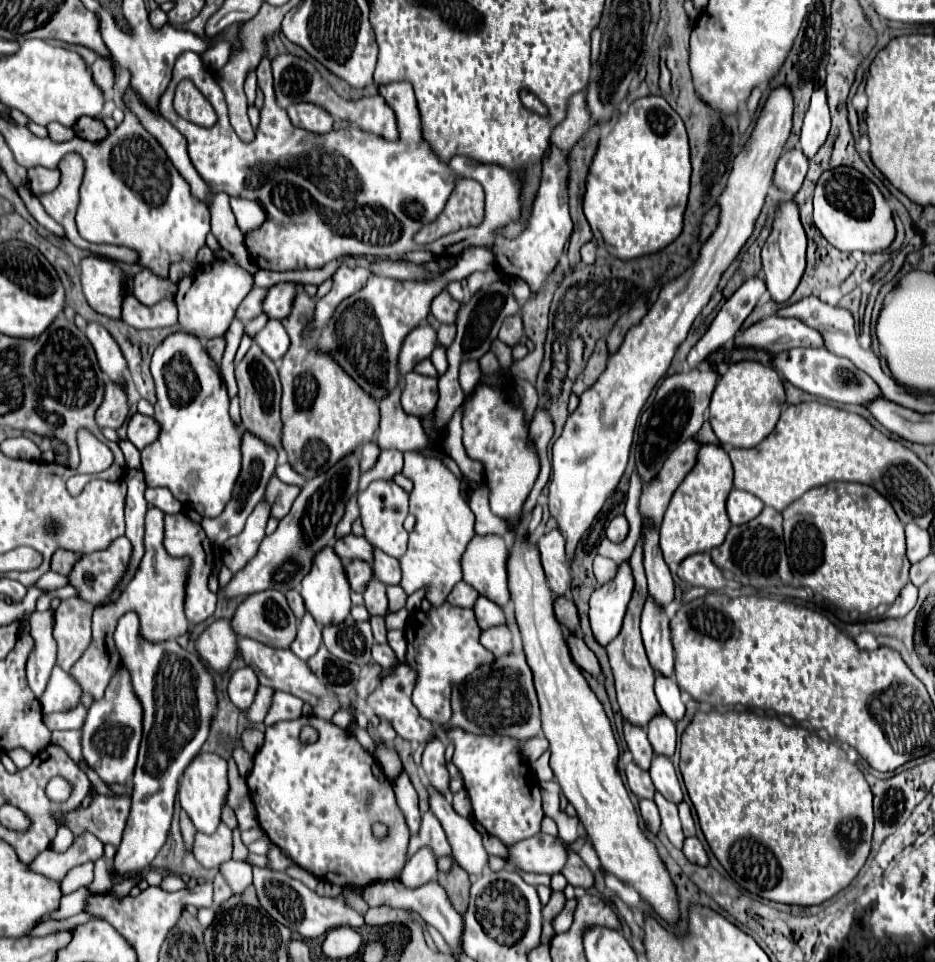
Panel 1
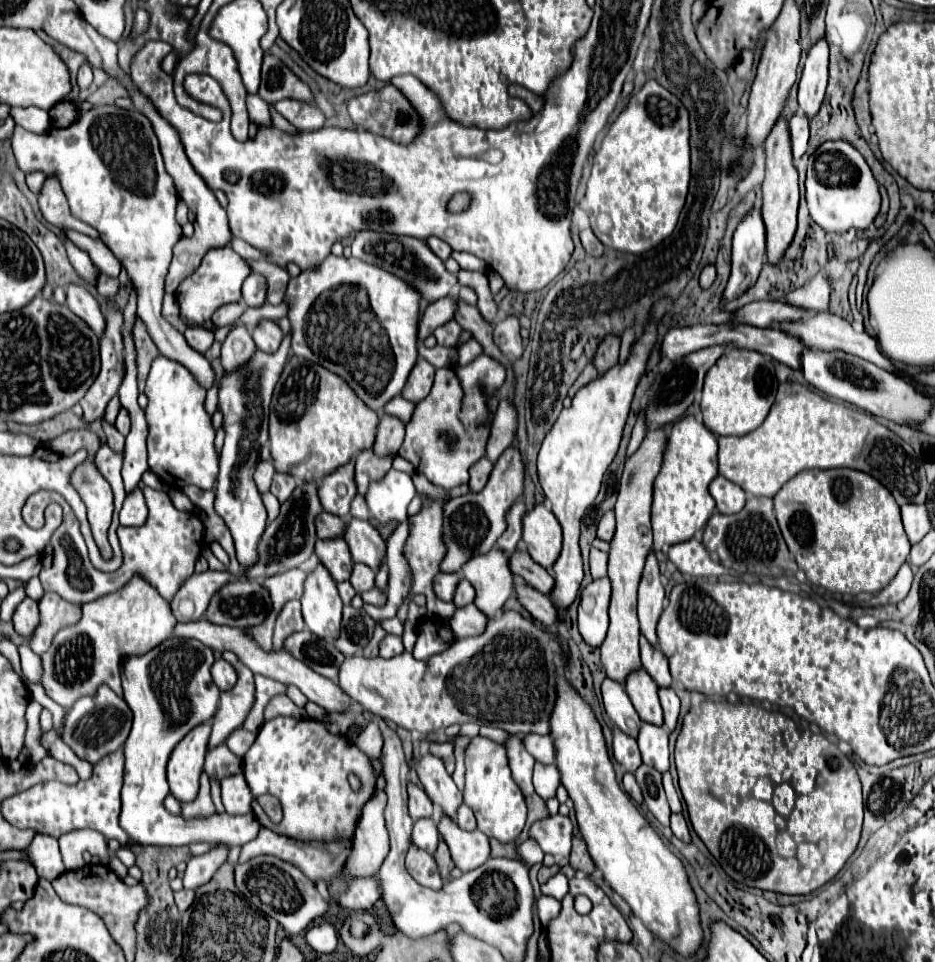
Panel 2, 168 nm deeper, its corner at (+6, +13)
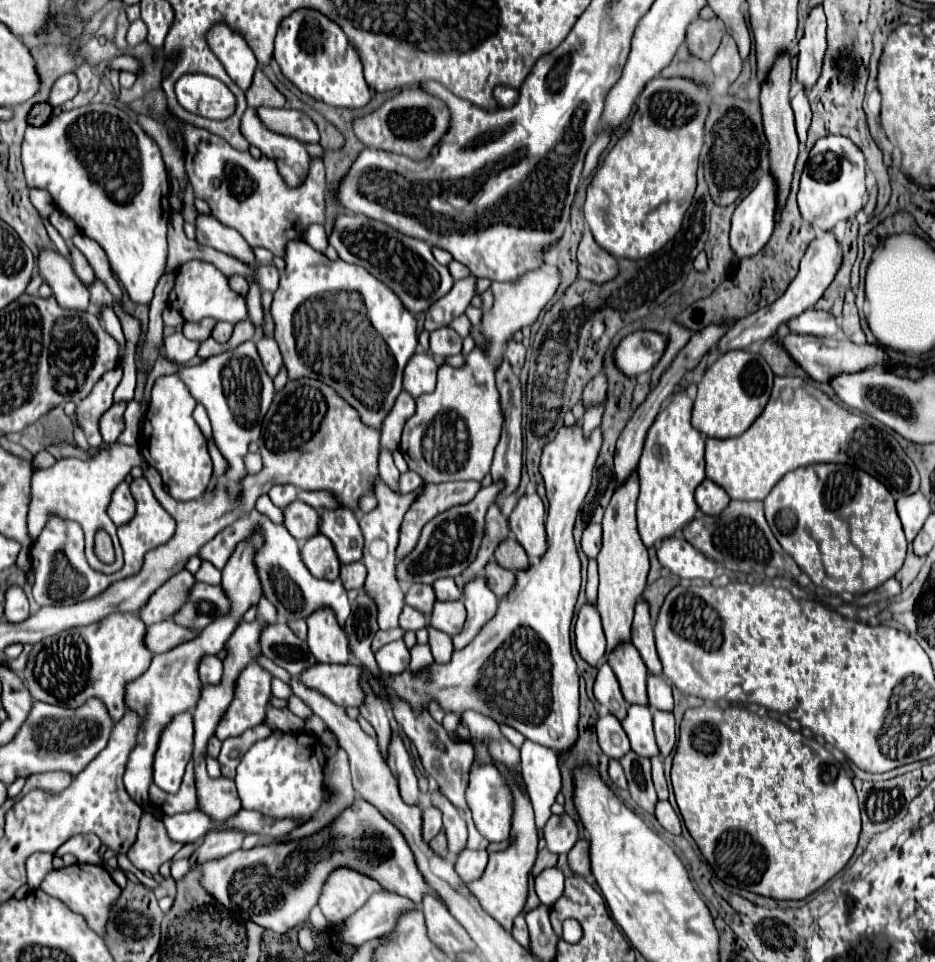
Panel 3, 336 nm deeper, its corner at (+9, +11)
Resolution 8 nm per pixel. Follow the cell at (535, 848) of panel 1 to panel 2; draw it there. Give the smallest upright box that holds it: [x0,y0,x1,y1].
[528,815,572,857]

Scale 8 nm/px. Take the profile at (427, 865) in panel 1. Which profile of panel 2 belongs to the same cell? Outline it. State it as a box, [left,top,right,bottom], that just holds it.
[412,819,438,853]

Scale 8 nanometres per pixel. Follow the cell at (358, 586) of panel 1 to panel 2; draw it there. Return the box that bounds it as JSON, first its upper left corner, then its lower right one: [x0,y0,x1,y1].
[316,537,352,581]

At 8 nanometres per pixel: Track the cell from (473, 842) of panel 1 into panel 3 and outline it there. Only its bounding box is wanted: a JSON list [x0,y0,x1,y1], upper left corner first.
[455,849,487,883]

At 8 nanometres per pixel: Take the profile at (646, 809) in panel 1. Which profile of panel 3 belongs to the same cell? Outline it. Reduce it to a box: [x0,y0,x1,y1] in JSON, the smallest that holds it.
[609,759,627,789]

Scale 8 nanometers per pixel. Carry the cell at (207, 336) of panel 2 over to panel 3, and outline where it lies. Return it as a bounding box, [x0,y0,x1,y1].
[163,333,199,363]

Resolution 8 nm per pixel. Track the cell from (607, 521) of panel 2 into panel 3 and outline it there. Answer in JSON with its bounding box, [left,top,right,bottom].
[581,525,601,559]

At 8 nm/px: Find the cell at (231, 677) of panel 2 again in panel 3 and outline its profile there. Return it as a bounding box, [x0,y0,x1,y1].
[199,655,223,685]

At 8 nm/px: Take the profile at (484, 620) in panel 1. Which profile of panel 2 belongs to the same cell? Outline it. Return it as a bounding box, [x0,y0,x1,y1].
[454,579,476,607]

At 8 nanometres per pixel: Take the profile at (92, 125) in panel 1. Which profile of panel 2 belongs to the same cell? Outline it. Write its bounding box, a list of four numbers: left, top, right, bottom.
[50,101,80,127]

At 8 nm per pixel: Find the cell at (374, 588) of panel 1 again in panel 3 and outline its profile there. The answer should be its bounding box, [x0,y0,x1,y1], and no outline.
[339,561,367,589]

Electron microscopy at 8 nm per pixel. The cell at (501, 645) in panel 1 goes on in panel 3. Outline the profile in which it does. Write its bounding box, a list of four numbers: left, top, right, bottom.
[429,599,465,635]

